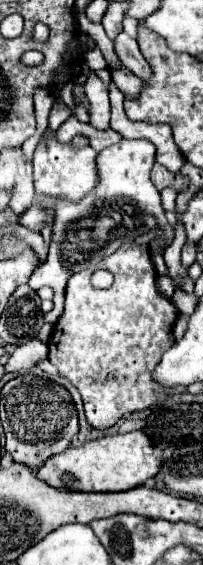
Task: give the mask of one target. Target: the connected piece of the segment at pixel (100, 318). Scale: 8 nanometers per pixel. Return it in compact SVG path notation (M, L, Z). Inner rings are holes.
M132 242L132 244L122 244L114 254L104 258L96 266L90 266L74 274L68 282L66 306L60 320L54 324L54 334L50 336L50 342L48 342L50 362L58 368L58 372L64 378L68 378L80 390L88 424L94 428L100 428L100 430L112 428L126 414L146 410L152 404L158 404L160 400L164 400L166 396L186 392L186 388L166 392L152 378L152 372L156 364L160 362L160 356L172 346L170 334L178 318L176 306L168 298L158 294L156 276L158 274L152 264L148 246L140 246ZM98 268L106 268L114 274L114 284L108 290L98 290L90 284L90 276Z

